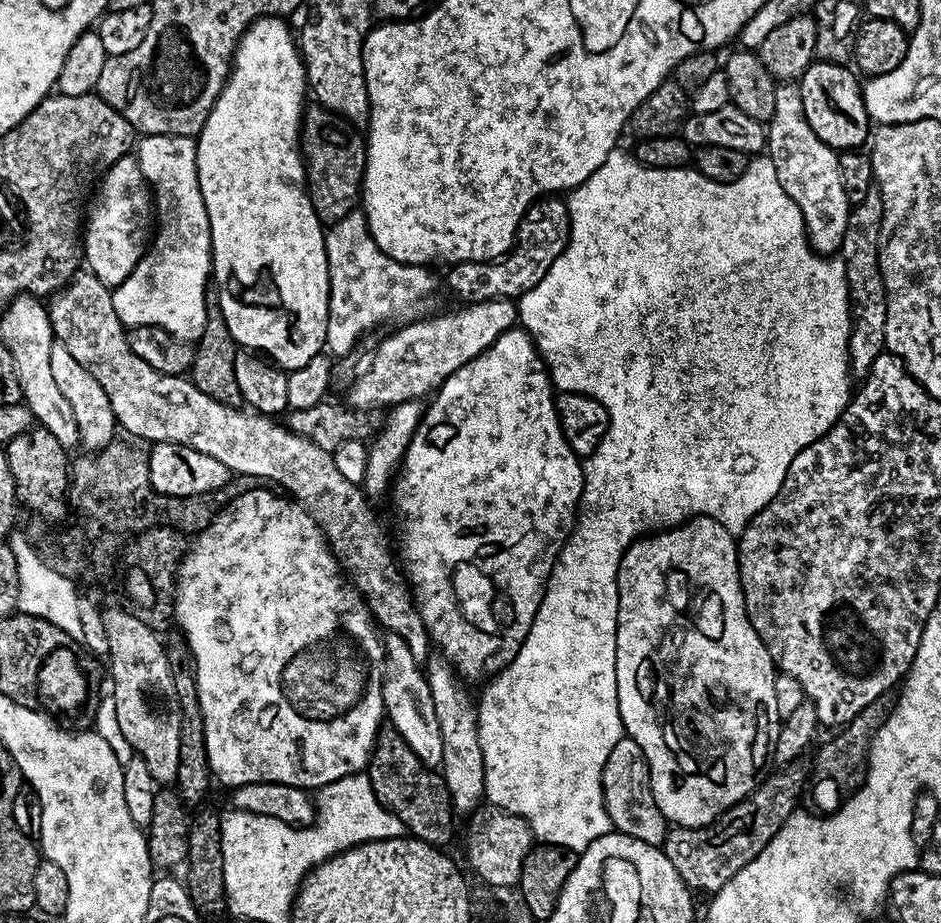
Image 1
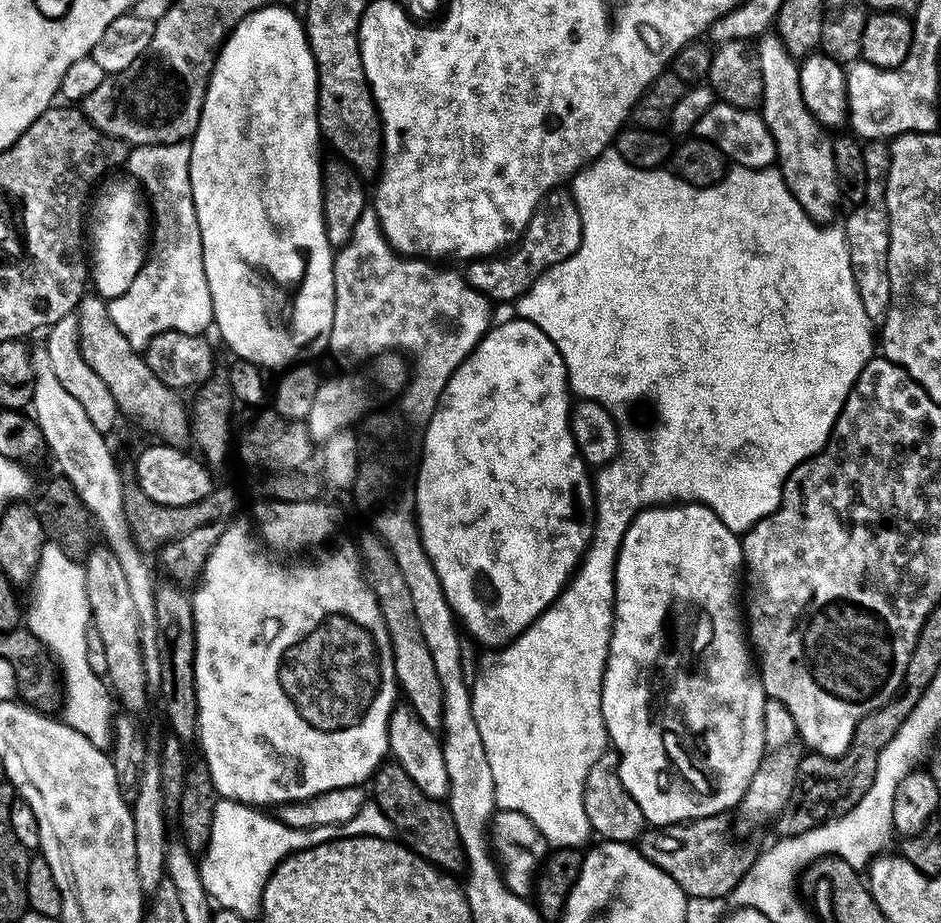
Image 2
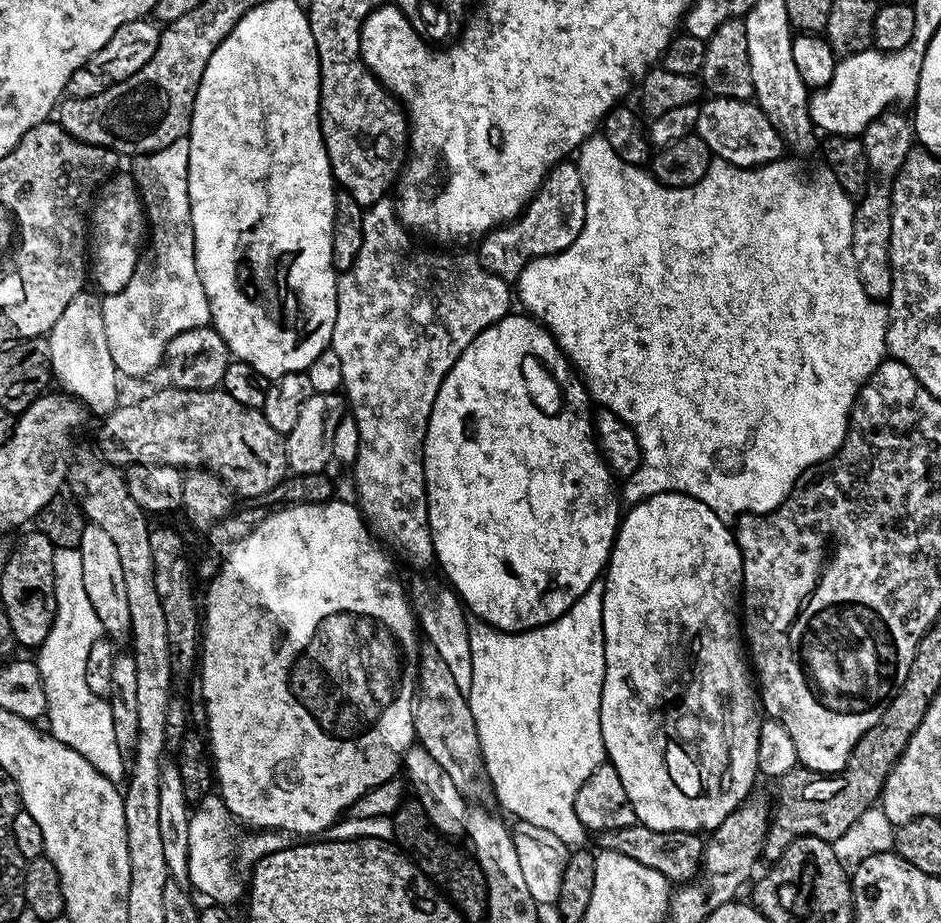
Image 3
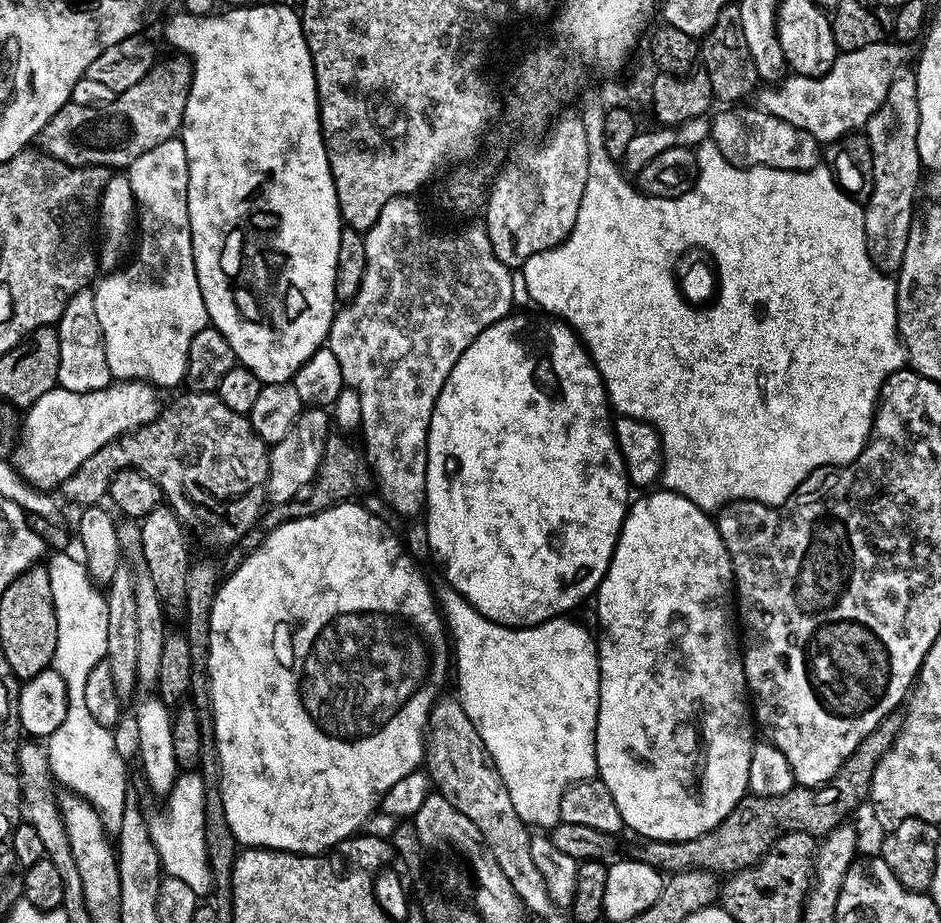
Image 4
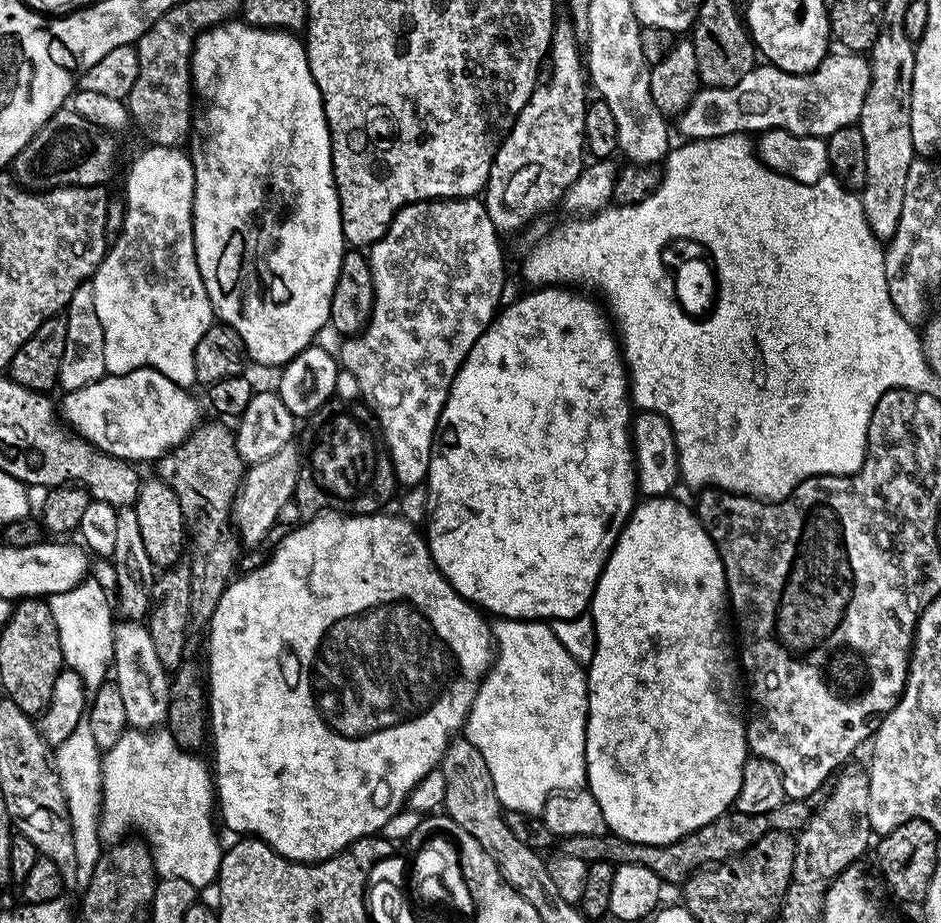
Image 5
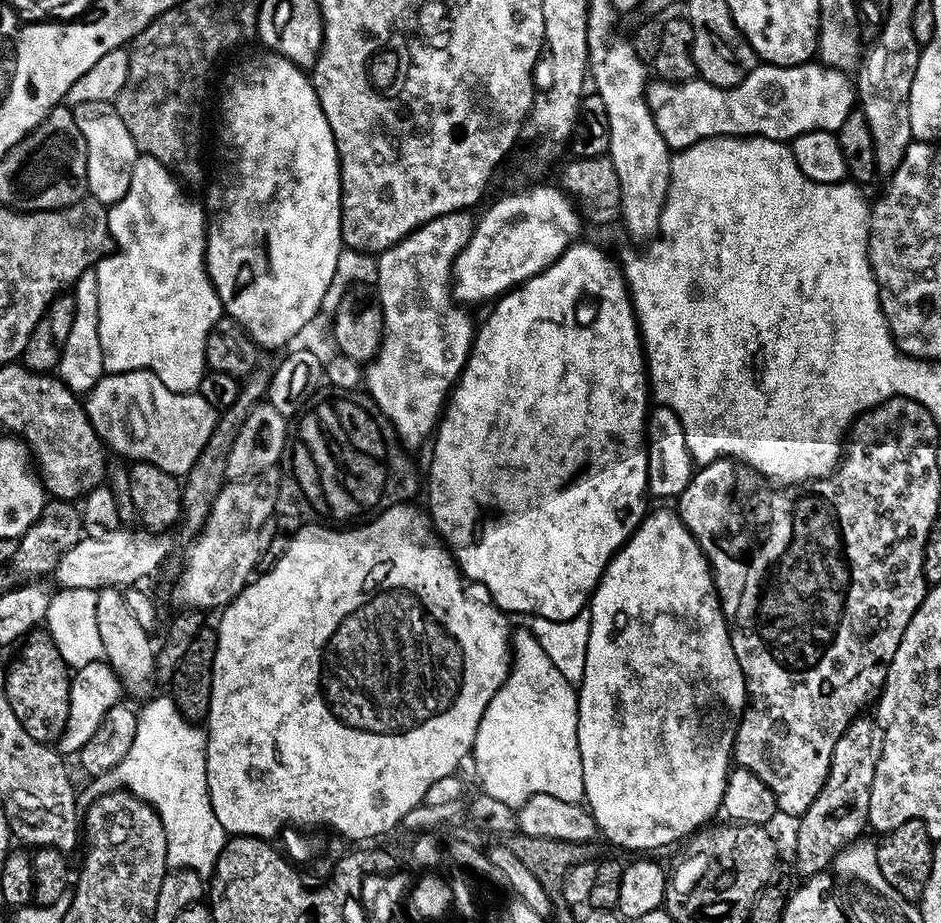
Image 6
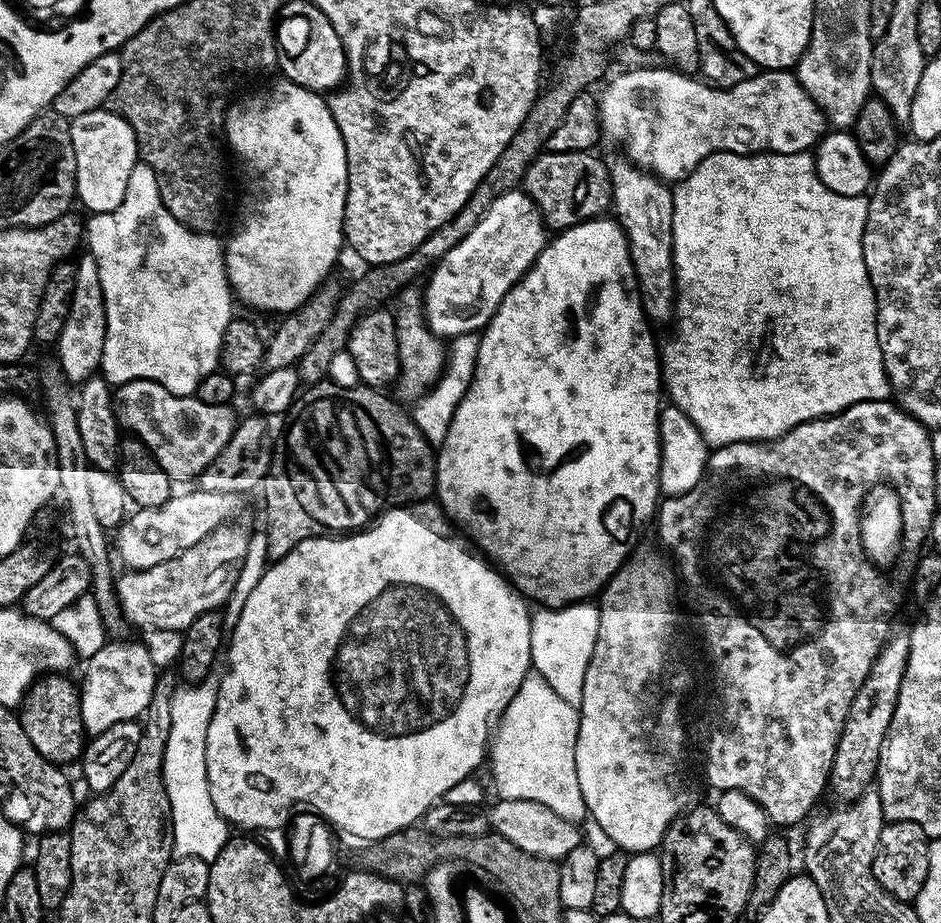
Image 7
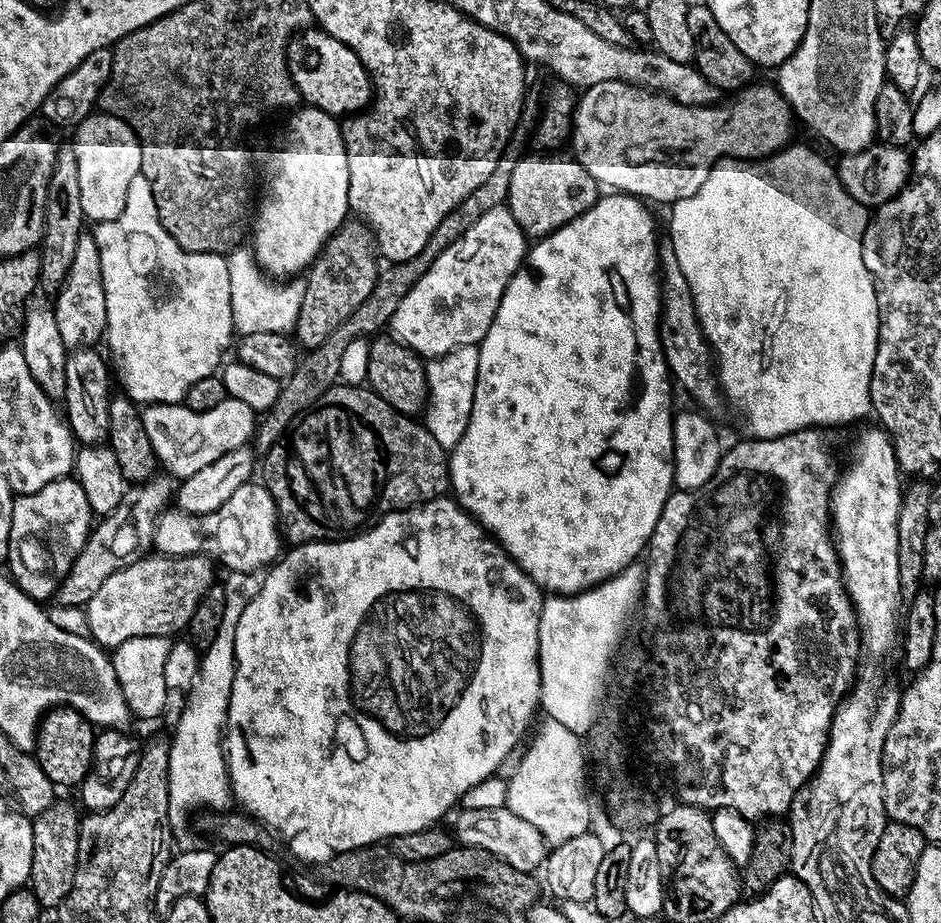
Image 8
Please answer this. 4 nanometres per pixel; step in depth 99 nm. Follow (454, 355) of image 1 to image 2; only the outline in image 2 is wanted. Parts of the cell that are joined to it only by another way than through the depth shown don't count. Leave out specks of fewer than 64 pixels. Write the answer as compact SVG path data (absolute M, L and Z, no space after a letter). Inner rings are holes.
M399 351L381 352L363 370L351 374L340 374L333 380L325 379L318 386L318 394L314 396L314 406L310 406L310 414L306 421L308 431L320 442L327 440L339 432L347 432L371 408L379 406L383 400L399 397L408 386L410 379L410 364L403 360L405 357ZM401 356L401 357L400 357ZM365 371L365 372L364 372Z

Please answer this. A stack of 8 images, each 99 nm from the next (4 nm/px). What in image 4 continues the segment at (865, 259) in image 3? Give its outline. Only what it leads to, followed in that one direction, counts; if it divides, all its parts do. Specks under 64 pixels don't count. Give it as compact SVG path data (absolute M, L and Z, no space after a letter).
M901 70L892 79L890 90L880 108L872 115L866 125L868 145L874 158L874 178L872 179L872 193L863 205L864 229L866 230L866 250L880 272L889 274L899 273L902 258L906 254L908 238L914 231L912 225L912 211L916 208L916 187L921 187L922 165L918 158L918 90L916 77L911 71Z

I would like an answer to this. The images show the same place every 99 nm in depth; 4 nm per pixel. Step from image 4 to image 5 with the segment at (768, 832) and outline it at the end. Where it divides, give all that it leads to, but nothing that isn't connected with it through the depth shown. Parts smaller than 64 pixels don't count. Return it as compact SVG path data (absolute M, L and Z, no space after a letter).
M785 799L778 810L766 814L742 814L735 810L729 810L718 817L714 822L694 830L689 836L683 836L681 840L675 840L669 844L643 844L642 842L630 842L621 836L611 834L578 834L569 836L563 841L563 855L570 858L582 858L588 864L594 862L610 862L611 864L633 864L634 866L646 866L646 870L654 870L658 878L665 885L683 885L694 873L709 866L724 863L733 856L754 846L758 838L762 838L767 832L799 833L800 829L808 823L814 811L813 805L808 800Z

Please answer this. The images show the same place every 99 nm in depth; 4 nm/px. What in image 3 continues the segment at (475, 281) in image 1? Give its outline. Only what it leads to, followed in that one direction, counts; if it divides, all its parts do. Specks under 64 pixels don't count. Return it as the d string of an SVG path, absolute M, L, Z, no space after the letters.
M561 162L549 172L548 179L540 185L532 201L517 219L492 229L479 241L480 265L498 278L509 282L519 281L525 266L531 260L553 256L569 248L578 234L582 234L585 218L586 198L580 169L575 163Z

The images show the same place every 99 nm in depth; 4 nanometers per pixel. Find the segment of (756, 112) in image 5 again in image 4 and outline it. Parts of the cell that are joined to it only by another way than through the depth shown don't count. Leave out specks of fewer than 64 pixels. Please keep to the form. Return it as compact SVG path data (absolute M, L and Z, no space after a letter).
M881 42L874 46L866 46L862 50L840 52L834 66L824 76L797 76L789 75L779 81L776 88L776 108L774 115L809 132L814 139L821 142L839 140L842 136L855 133L867 125L868 120L880 108L880 103L892 85L892 79L901 71L904 59L909 49L899 42Z

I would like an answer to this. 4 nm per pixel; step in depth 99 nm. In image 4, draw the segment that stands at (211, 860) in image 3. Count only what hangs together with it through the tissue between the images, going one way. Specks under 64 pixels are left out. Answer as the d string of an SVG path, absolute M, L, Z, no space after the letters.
M188 770L176 779L173 790L166 797L168 809L164 816L151 821L152 841L160 855L161 869L174 878L182 878L197 894L212 891L212 871L208 869L208 851L204 837L204 780Z

